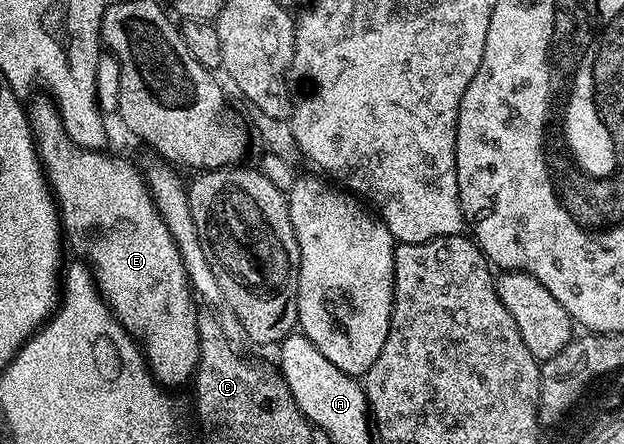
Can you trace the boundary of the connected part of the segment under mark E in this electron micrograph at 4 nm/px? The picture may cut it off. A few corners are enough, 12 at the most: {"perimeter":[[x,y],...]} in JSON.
{"perimeter":[[29,129],[64,242],[166,389],[197,374],[198,300],[143,171]]}

